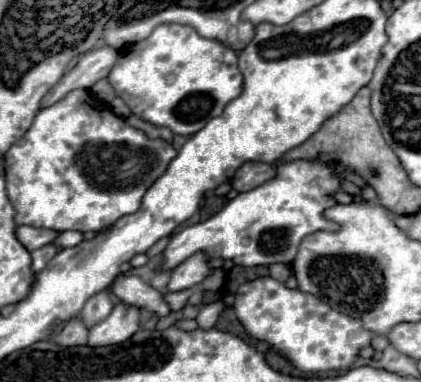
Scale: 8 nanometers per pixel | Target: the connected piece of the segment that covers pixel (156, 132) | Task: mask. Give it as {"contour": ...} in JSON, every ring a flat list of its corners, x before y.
{"contour":[[134,114,128,118,128,124,134,126,134,128,140,128,142,132,146,132,148,138,164,138,164,140,168,140,168,142,172,140,172,130,168,130,168,128,160,128,160,126,154,126,154,124,150,124,150,122,146,122,146,120,134,116]]}

